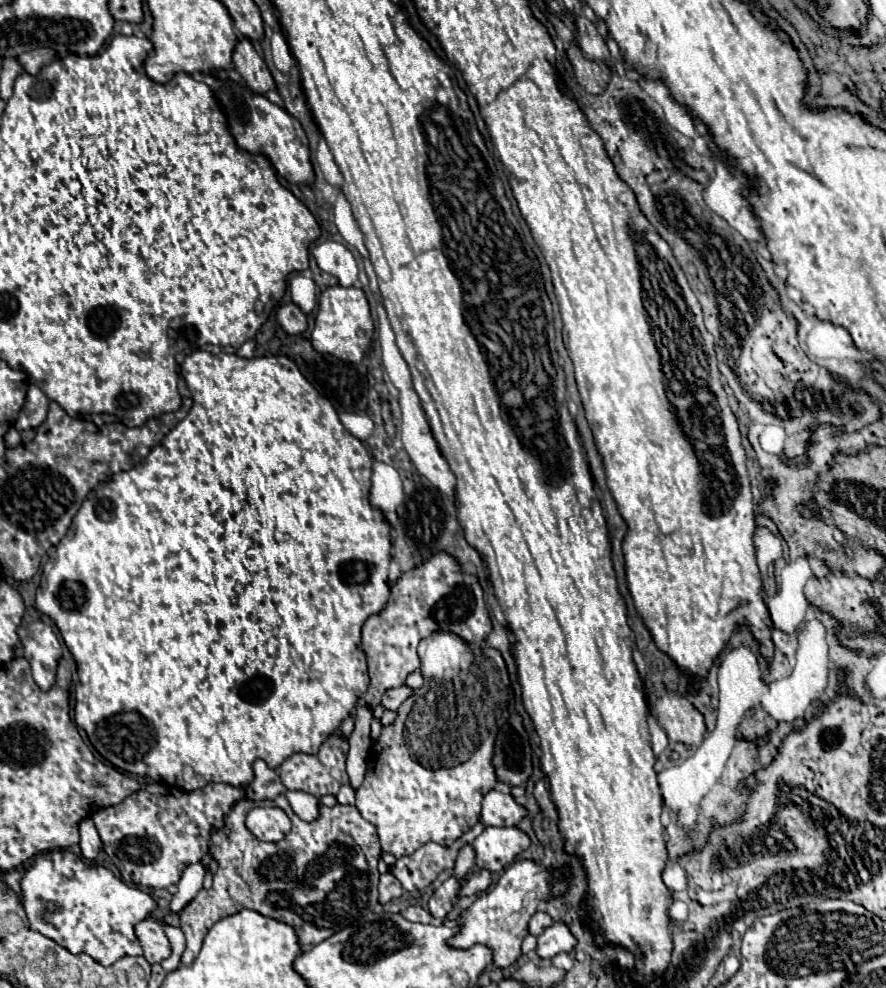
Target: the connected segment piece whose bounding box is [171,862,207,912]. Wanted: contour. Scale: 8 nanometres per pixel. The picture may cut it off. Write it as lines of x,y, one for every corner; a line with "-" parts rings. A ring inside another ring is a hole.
197,862
197,864
191,864
189,868
185,868
185,872
177,884
179,890
171,898
173,912
181,912
197,896
197,892
203,888
205,872
207,872
207,866
203,862

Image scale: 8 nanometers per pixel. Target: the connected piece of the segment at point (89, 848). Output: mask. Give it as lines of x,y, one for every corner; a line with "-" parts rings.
85,818
79,824
79,834
81,834
79,846
81,846
83,856
89,858
89,860
93,860
99,854
99,850
101,850
101,838
99,838
99,832
97,832
97,828
95,828
95,824
93,824
91,818

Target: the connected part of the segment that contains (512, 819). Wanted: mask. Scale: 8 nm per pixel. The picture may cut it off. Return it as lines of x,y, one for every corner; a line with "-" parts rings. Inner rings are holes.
491,790
483,798
481,818
487,826
517,826
527,816
527,808
517,804
511,794

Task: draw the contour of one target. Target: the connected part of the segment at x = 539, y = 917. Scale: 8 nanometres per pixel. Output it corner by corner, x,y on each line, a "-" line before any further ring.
537,912
533,914
533,918
529,920
529,932
533,936
539,936
545,928
549,928
553,924
553,918
547,912

